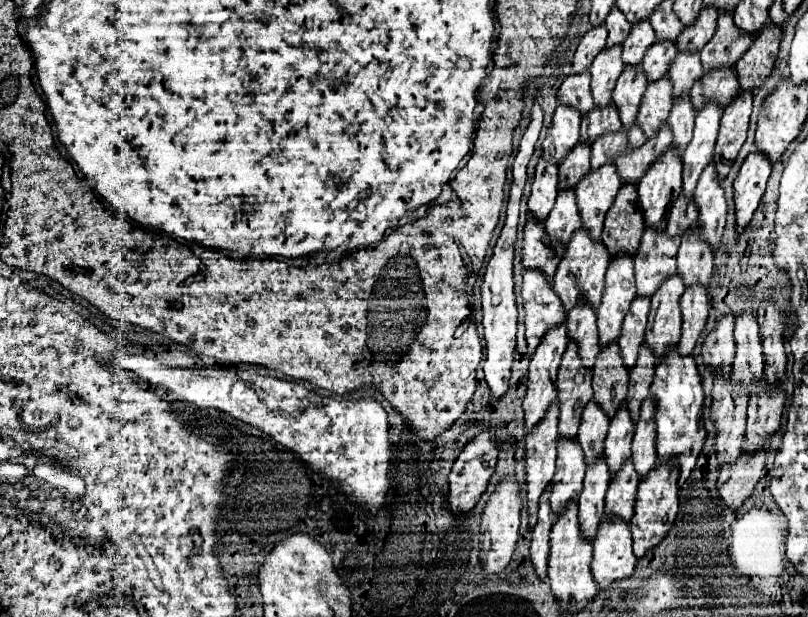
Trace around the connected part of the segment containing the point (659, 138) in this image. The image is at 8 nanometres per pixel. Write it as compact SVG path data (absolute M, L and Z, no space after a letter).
M665 124L657 132L657 136L647 140L641 148L621 154L615 160L621 182L637 184L641 180L641 174L645 174L645 170L649 168L649 162L653 162L653 158L657 158L657 154L665 154L665 146L671 146L671 138L673 138L673 134L671 134L669 126Z

